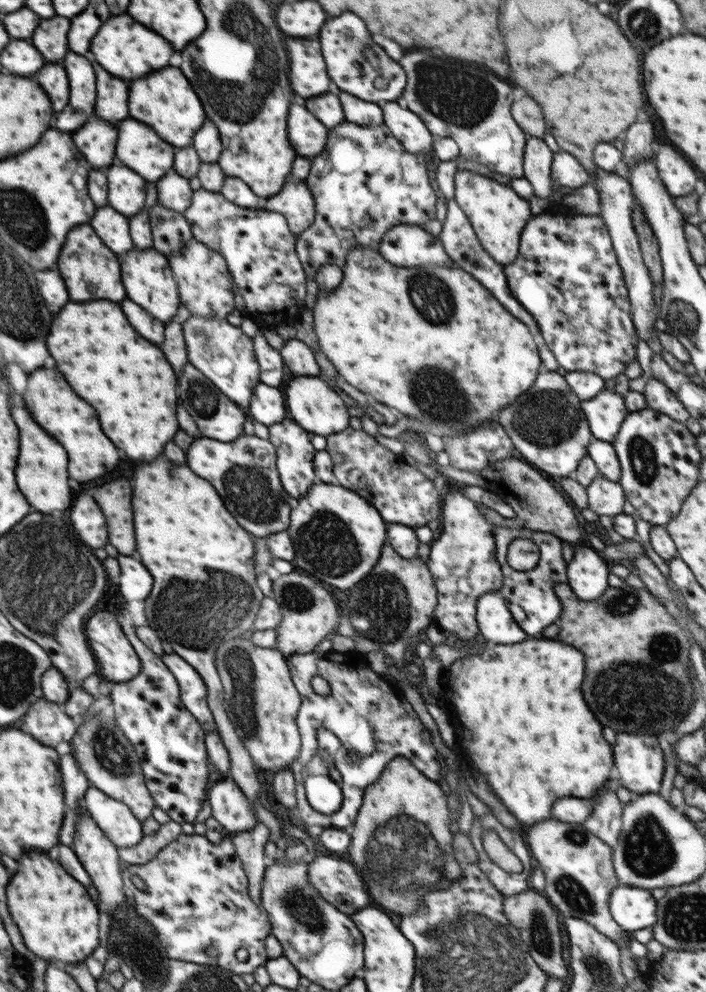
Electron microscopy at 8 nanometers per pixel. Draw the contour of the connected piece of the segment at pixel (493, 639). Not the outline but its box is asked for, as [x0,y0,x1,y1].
[476,591,528,644]

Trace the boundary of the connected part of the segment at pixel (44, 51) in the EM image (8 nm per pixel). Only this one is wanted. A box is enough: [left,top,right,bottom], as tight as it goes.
[32,15,71,63]

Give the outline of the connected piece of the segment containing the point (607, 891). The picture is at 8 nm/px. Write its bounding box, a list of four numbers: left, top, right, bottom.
[524,819,626,948]

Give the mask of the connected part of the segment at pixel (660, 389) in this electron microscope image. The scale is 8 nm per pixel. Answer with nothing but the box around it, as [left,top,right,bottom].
[643,378,690,423]

